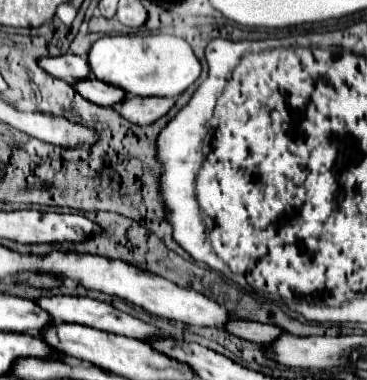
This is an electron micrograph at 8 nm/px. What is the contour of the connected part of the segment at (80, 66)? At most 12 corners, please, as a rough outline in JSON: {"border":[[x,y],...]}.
{"border":[[43,57],[39,65],[53,77],[77,83],[93,75],[85,57]]}

